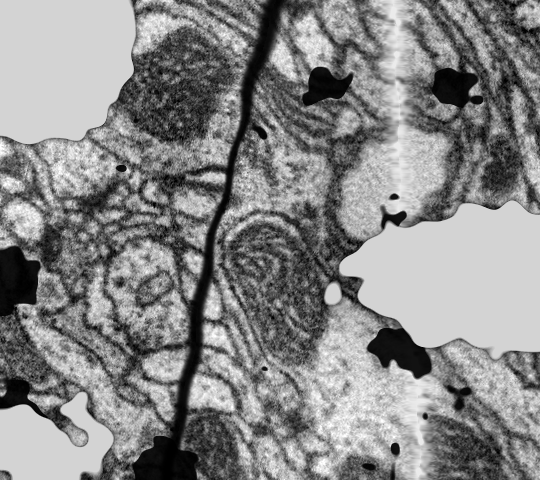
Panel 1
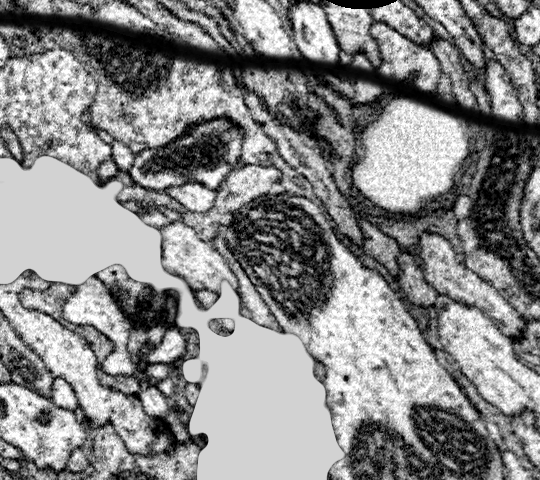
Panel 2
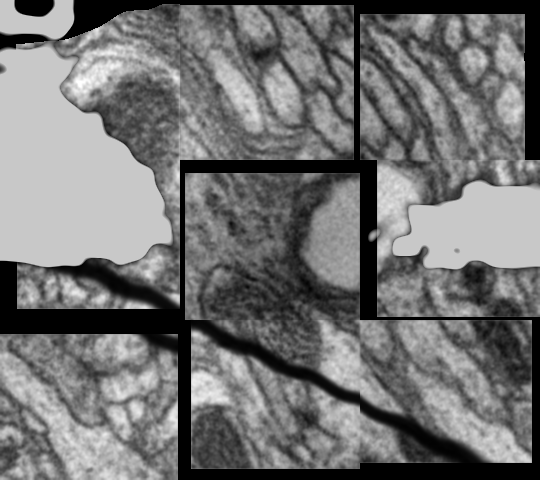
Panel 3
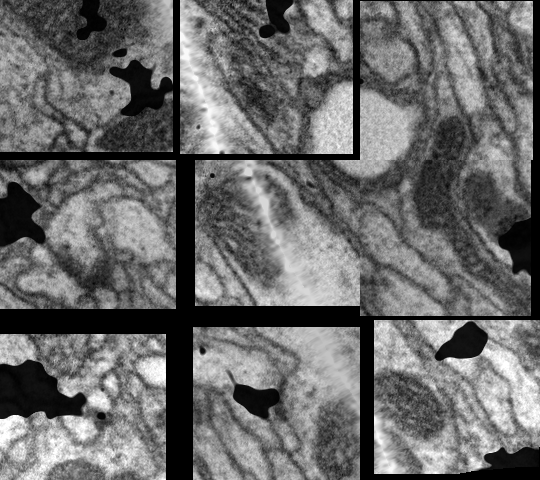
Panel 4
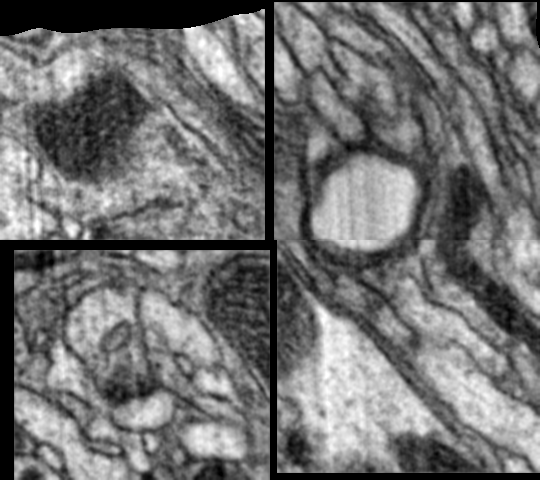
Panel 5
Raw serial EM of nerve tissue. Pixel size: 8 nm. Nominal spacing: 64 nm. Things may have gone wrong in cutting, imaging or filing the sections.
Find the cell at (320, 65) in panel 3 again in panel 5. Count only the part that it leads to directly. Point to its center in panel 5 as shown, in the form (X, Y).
(308, 40)

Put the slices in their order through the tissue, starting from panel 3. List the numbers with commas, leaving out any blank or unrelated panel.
3, 1, 5, 2, 4

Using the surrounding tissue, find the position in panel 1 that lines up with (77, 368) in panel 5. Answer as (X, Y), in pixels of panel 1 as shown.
(111, 314)

